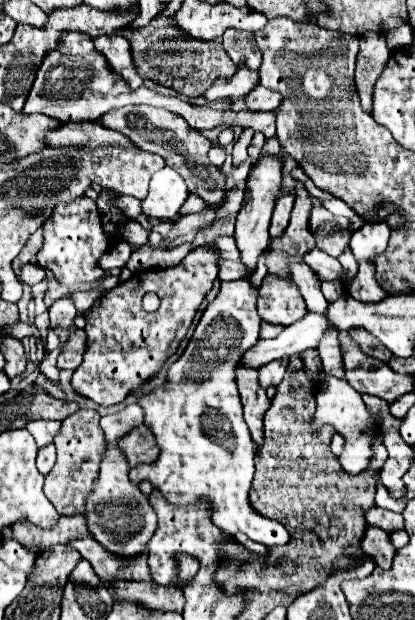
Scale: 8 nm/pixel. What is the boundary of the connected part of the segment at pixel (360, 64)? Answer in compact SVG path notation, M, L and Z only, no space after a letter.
M367 32L359 38L361 48L357 56L357 70L355 70L355 86L361 98L361 106L367 114L371 114L373 104L373 88L381 78L385 64L389 60L389 50L385 46L385 36L379 32Z

